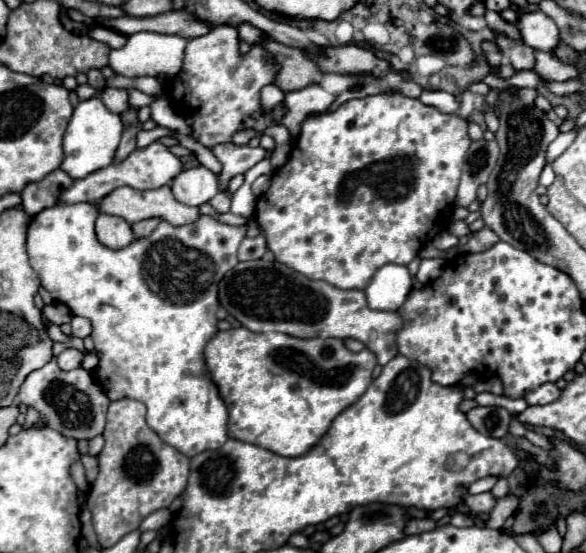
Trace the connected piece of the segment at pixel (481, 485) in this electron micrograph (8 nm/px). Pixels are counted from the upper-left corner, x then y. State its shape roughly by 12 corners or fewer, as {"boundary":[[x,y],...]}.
{"boundary":[[484,477],[468,485],[468,493],[484,493],[494,487],[498,477]]}

